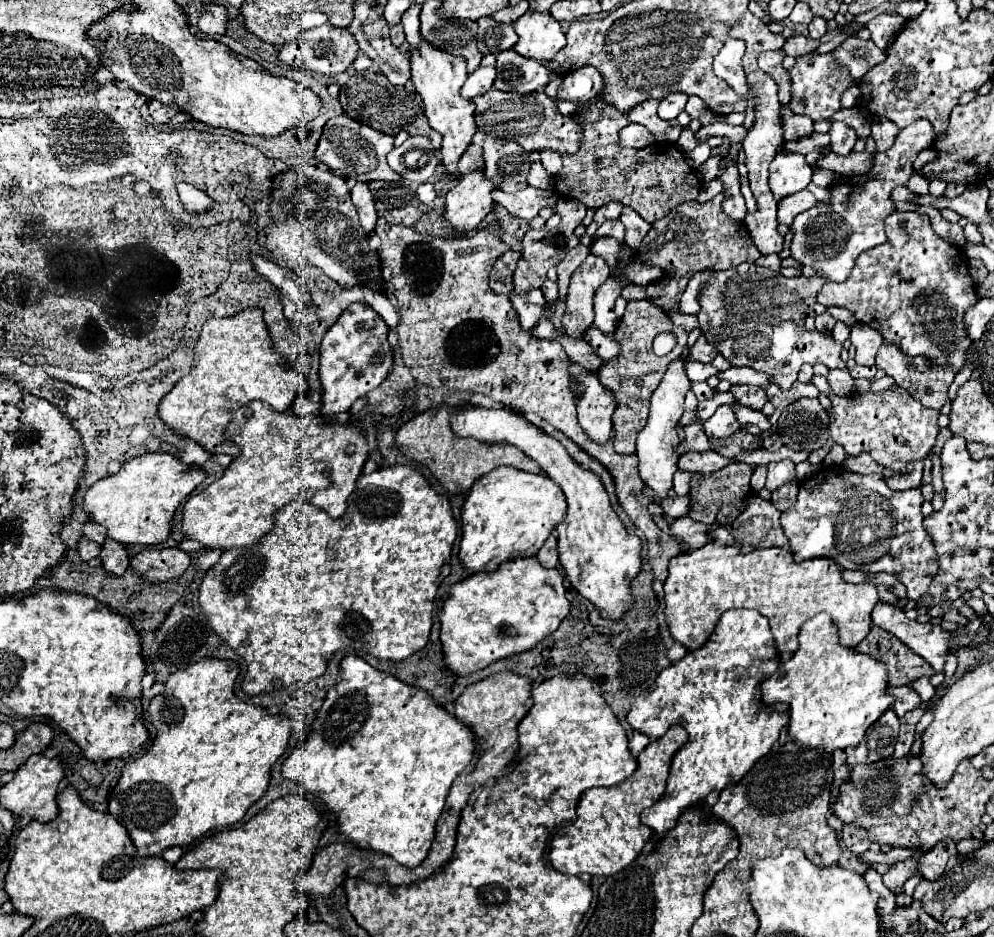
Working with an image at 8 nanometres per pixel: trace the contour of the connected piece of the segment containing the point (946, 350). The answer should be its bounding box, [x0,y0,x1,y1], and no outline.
[817,212,977,370]

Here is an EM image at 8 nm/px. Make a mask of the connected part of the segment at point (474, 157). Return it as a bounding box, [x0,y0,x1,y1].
[459,144,483,176]

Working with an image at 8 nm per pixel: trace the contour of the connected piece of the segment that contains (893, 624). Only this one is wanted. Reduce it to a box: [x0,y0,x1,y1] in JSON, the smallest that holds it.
[871,602,955,672]

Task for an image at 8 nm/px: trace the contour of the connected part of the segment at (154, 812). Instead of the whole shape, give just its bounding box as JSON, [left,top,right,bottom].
[109,658,291,856]

